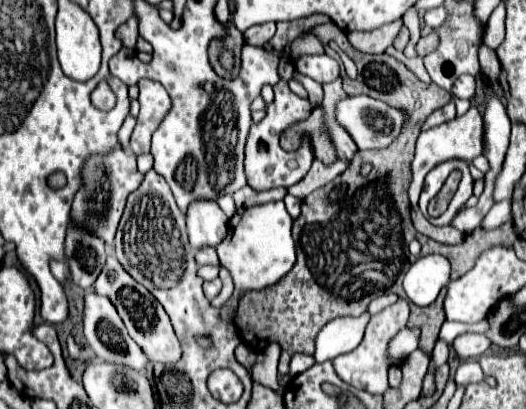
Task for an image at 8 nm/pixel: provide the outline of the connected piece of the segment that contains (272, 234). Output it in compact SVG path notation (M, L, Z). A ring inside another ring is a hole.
M267 202L261 206L243 208L229 220L225 240L217 246L219 262L225 266L235 282L235 294L221 306L221 316L229 320L237 308L237 300L245 290L261 290L273 286L296 262L295 240L291 236L293 218L289 216L283 202Z

